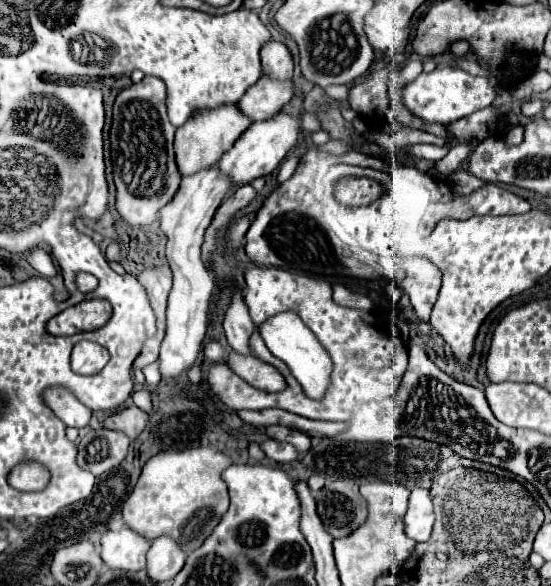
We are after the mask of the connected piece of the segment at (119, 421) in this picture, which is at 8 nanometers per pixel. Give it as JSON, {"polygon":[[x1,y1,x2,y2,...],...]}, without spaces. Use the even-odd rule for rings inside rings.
{"polygon":[[131,405,131,407,127,407,127,409,123,409,123,411,115,413,115,415,109,415,109,417,103,421,103,425,105,425,107,429,121,431,121,433,125,433,127,437,135,439,135,437,145,429,147,419,149,419,149,415,147,415,145,411,141,411,139,407]]}

